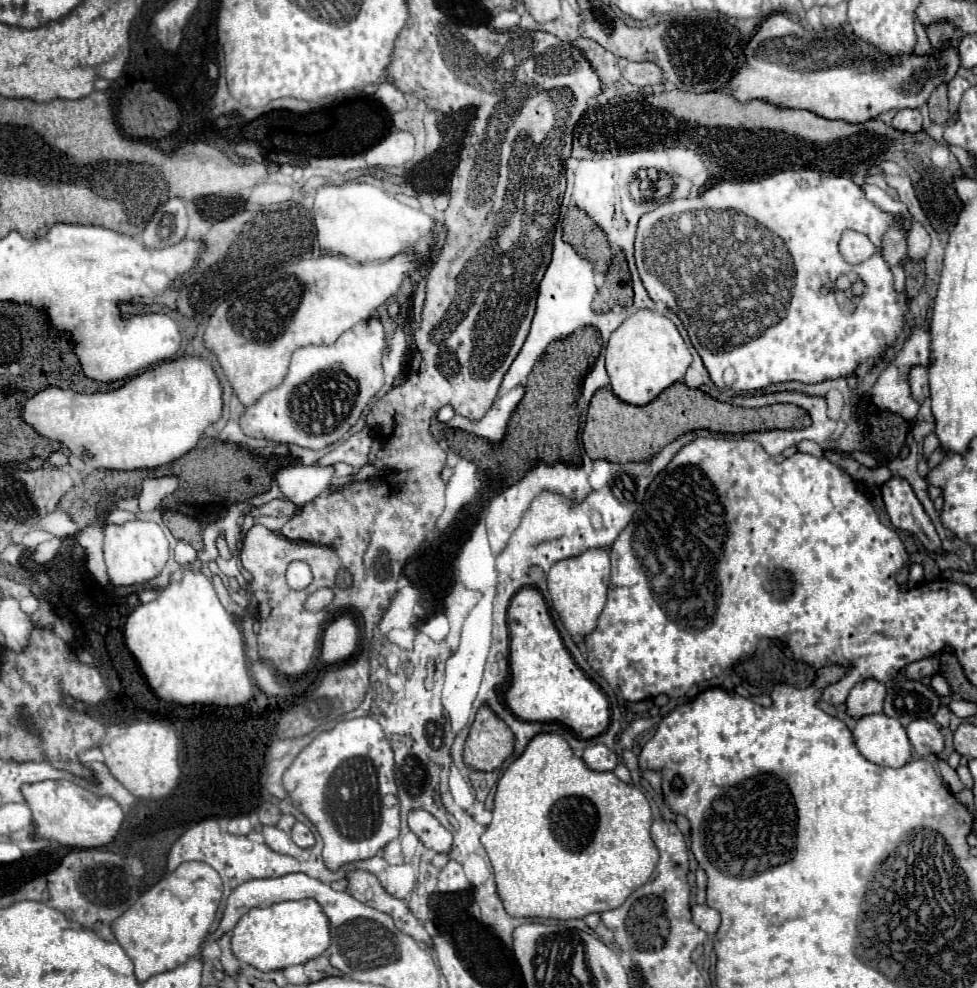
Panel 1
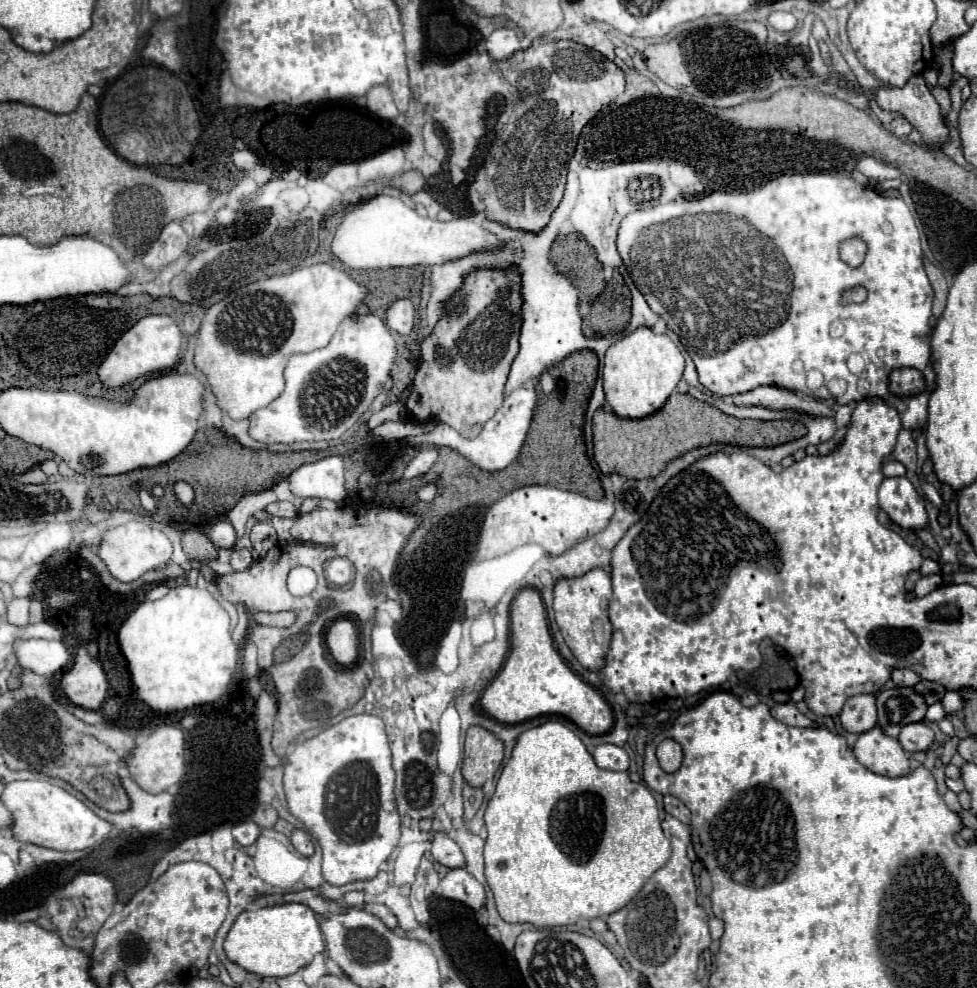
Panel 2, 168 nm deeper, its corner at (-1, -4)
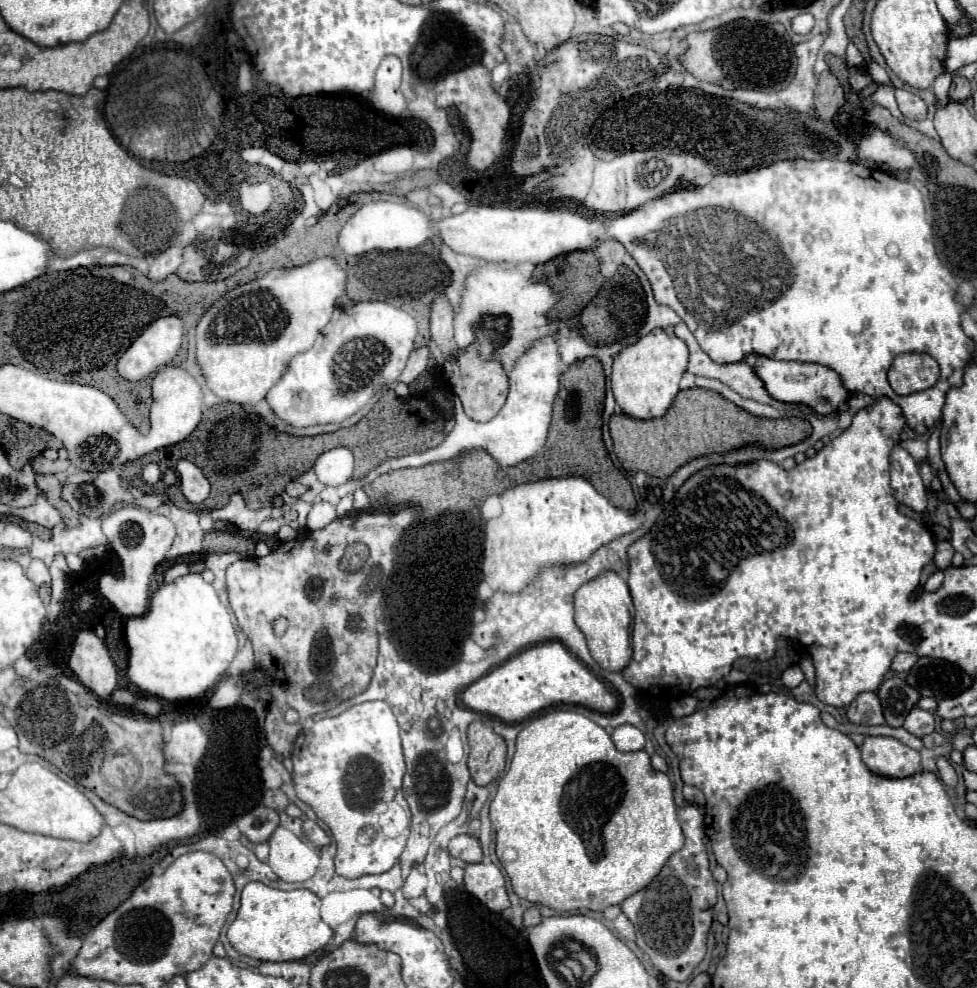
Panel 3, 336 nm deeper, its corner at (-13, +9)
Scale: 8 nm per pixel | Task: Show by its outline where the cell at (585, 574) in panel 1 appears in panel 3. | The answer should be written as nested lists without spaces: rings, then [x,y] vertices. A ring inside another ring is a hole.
[[[602,574],[592,582],[584,584],[576,592],[576,624],[588,640],[592,658],[610,672],[622,672],[632,660],[630,628],[634,618],[634,604],[628,590],[628,584],[616,574]]]

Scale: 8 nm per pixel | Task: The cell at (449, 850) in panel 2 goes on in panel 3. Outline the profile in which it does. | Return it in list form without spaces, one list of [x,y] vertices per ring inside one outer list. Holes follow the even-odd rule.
[[[468,834],[454,836],[448,844],[448,850],[454,858],[460,858],[466,864],[476,864],[482,860],[482,848],[480,848],[478,838],[472,838]]]

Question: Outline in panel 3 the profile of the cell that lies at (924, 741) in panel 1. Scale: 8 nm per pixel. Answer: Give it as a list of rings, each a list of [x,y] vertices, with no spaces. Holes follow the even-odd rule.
[[[912,708],[908,712],[908,716],[904,718],[904,728],[910,734],[918,736],[918,738],[922,738],[926,734],[932,734],[934,732],[934,724],[936,724],[934,722],[934,714],[928,712],[928,710],[922,710],[922,708]]]

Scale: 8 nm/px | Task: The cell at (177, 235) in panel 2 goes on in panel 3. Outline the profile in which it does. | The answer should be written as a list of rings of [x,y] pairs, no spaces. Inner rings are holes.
[[[170,246],[166,252],[154,258],[154,262],[150,264],[148,278],[154,282],[162,282],[178,270],[180,262],[182,262],[182,246]]]

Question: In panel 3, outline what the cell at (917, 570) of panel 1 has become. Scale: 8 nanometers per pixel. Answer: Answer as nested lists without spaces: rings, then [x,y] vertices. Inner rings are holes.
[[[938,542],[936,546],[938,546],[938,550],[936,550],[934,562],[936,562],[936,566],[938,566],[940,570],[944,570],[944,568],[950,564],[950,560],[952,560],[954,550],[952,550],[952,546],[950,546],[948,542]]]

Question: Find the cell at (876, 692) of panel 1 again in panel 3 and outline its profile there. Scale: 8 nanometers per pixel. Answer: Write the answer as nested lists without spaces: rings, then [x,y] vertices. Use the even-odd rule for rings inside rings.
[[[864,692],[860,694],[846,710],[846,718],[852,724],[862,724],[862,726],[878,726],[884,724],[884,714],[880,700],[876,698],[874,692]]]

